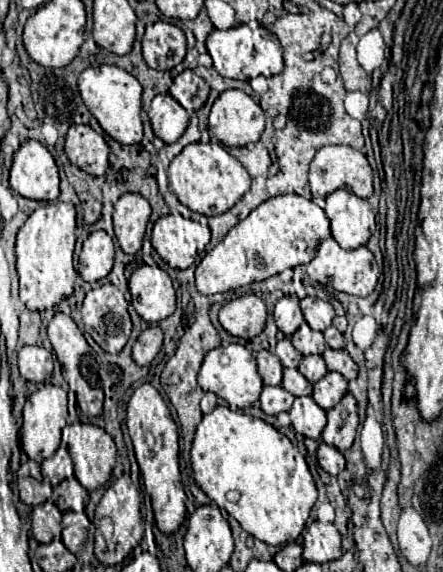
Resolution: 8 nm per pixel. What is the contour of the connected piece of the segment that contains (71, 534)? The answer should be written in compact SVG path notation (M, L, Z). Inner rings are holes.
M75 511L63 513L62 541L71 553L79 553L81 547L85 545L90 524L91 521L87 519L85 513L75 513Z

